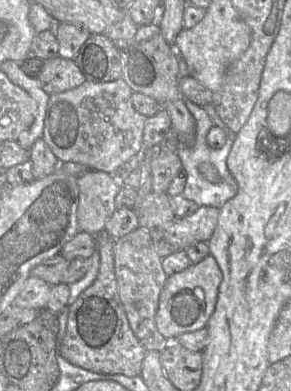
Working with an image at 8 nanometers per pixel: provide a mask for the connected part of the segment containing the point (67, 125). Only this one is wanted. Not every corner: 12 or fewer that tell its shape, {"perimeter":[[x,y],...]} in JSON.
{"perimeter":[[122,78],[50,94],[42,138],[60,163],[113,174],[147,117]]}

